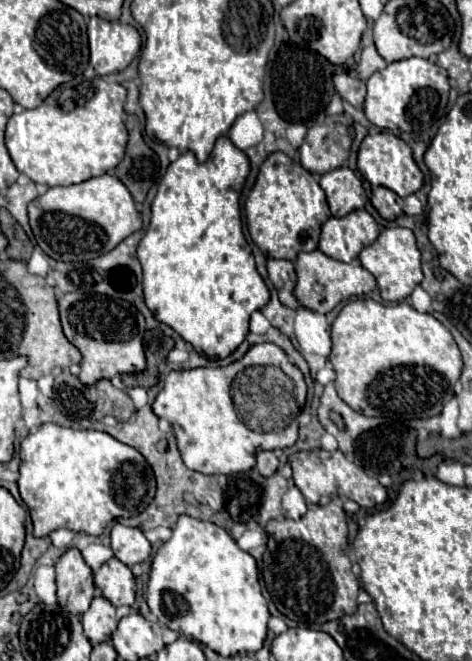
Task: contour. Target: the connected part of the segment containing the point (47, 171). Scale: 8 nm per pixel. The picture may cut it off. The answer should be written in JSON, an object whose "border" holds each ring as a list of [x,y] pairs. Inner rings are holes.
{"border":[[[94,77],[92,81],[74,79],[62,83],[36,109],[26,109],[14,101],[14,112],[6,127],[6,147],[16,169],[34,183],[48,187],[82,183],[112,173],[122,161],[128,141],[120,97],[126,97],[122,85]]]}

